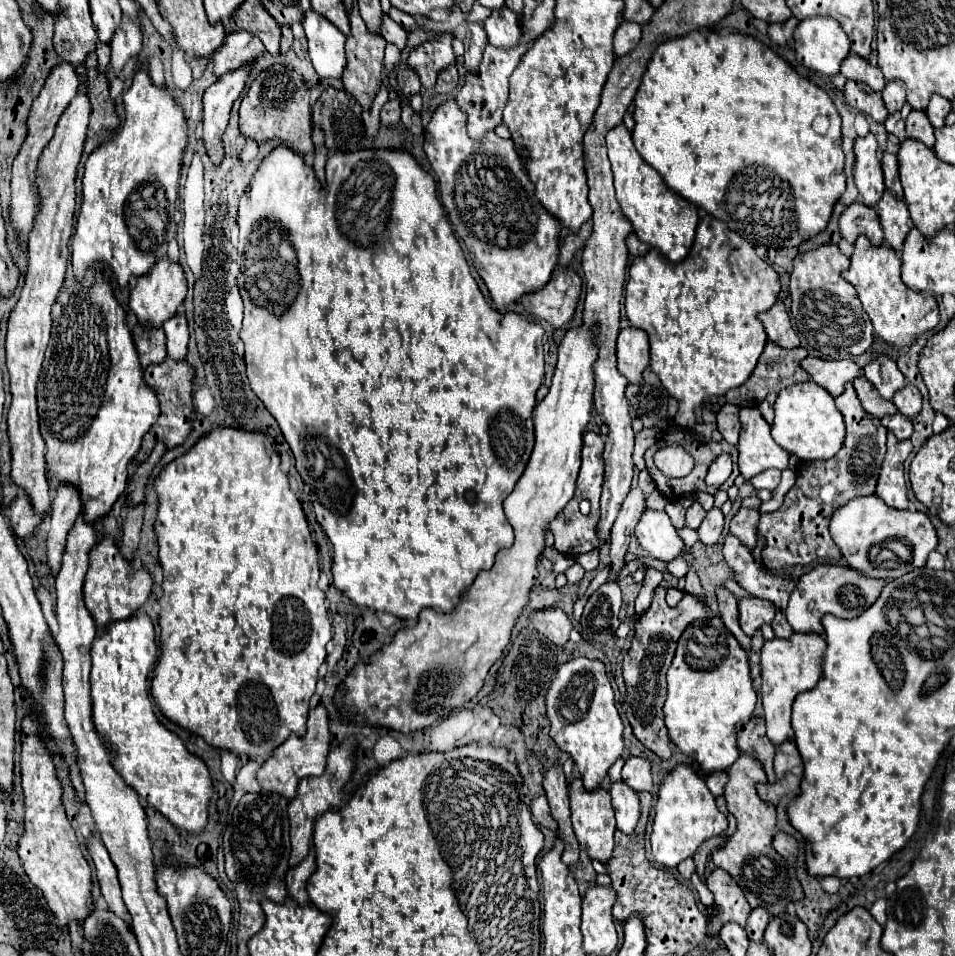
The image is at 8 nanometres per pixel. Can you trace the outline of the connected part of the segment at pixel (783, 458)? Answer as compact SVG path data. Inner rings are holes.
M740 408L740 422L742 422L738 442L740 474L746 480L750 480L768 468L786 470L790 454L772 440L770 424L762 418L758 408Z

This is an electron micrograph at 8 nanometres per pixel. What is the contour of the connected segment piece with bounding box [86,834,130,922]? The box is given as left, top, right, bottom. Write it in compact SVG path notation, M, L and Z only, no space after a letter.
M92 834L86 848L92 856L94 866L96 866L96 878L98 878L98 884L100 884L100 890L102 890L102 896L104 896L108 908L112 908L112 912L116 916L130 922L130 914L128 914L124 900L120 896L120 882L118 882L118 876L116 876L116 866L112 864L104 844Z

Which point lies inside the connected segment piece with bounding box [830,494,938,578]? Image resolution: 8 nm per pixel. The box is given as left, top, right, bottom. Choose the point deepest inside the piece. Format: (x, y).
(863, 522)

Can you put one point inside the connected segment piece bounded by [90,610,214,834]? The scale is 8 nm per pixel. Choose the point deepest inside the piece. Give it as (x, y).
(155, 762)

